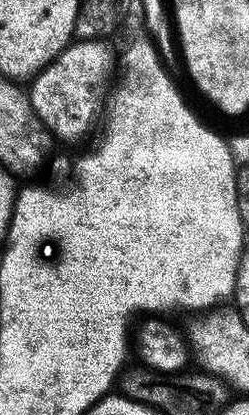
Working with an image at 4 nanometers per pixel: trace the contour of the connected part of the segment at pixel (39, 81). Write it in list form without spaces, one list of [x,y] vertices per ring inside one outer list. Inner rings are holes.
[[[96,39],[71,42],[47,67],[33,76],[31,87],[28,87],[30,104],[51,136],[74,139],[84,134],[93,121],[94,82],[106,71],[106,45]]]

